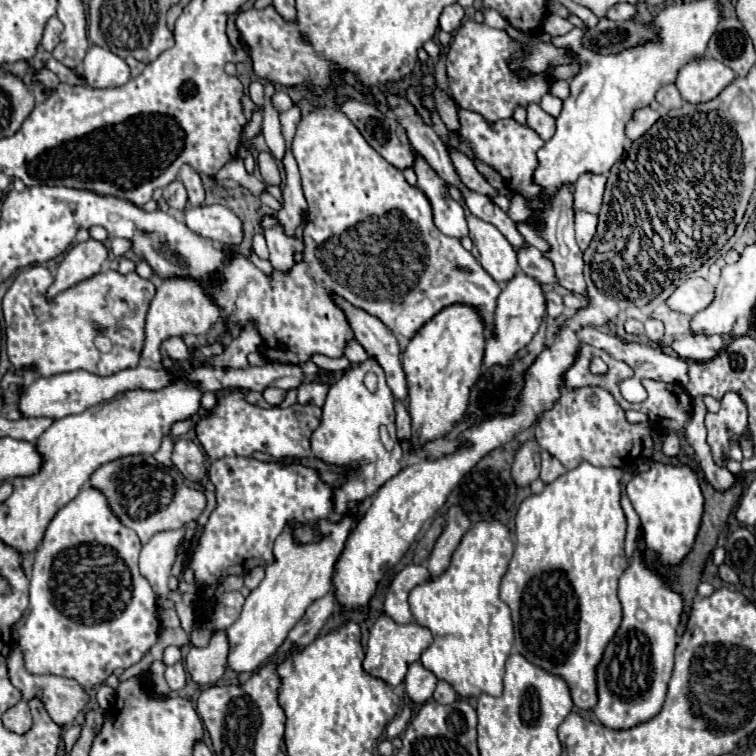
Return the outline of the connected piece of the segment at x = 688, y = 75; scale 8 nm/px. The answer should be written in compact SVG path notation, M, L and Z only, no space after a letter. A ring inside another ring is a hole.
M702 58L690 60L680 68L676 86L684 100L700 104L716 98L734 78L736 74L722 62L714 58Z

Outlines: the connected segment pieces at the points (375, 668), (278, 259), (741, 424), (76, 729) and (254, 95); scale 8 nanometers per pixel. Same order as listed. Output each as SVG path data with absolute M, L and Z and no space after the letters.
M382 614L374 626L370 628L370 638L368 638L368 646L366 646L366 658L362 662L362 668L374 676L384 680L388 686L398 686L404 676L406 670L412 662L416 662L420 658L420 654L428 648L428 644L432 644L432 634L428 632L428 628L422 628L416 622L410 624L396 624L390 616Z
M264 216L262 226L264 226L264 238L270 248L270 262L274 270L288 272L288 268L292 268L294 264L294 238L288 238L282 232L278 220L272 216Z
M726 392L720 400L720 410L716 414L706 414L706 430L708 430L708 446L712 450L714 462L718 466L726 466L730 456L730 442L740 444L742 438L748 438L748 408L736 392Z
M74 724L74 726L66 728L66 732L64 732L64 736L62 736L62 740L64 740L64 744L66 744L66 752L70 752L70 748L76 744L78 738L80 738L80 724Z
M252 80L252 82L250 82L250 98L252 98L252 102L258 104L258 106L264 102L264 86L262 86L260 80Z

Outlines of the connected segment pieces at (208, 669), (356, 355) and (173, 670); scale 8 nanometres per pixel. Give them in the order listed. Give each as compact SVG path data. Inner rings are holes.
M224 630L214 632L206 648L192 648L186 656L186 668L192 680L200 686L212 686L226 672L228 636Z
M348 340L348 344L344 346L344 356L350 360L350 364L360 364L368 358L366 350L362 348L362 344L358 340Z
M178 662L178 664L166 668L164 678L166 678L166 682L168 682L168 686L170 686L172 690L182 690L182 688L186 686L186 678L188 678L188 676L186 676L186 670L184 670L182 662Z

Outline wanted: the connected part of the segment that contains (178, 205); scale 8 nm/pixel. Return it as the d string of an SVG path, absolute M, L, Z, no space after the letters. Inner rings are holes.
M174 180L172 184L168 184L164 188L164 200L168 202L170 208L174 210L184 210L186 208L186 202L188 202L188 194L186 194L186 188L180 180Z

